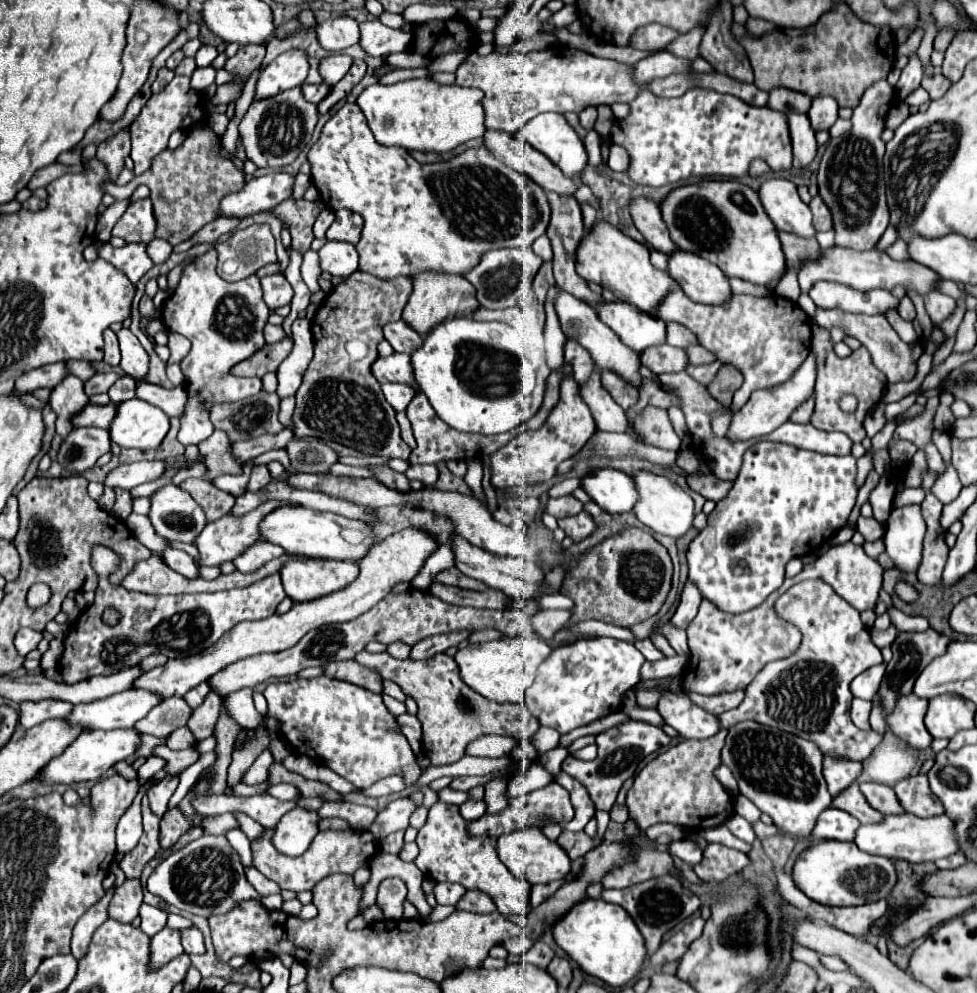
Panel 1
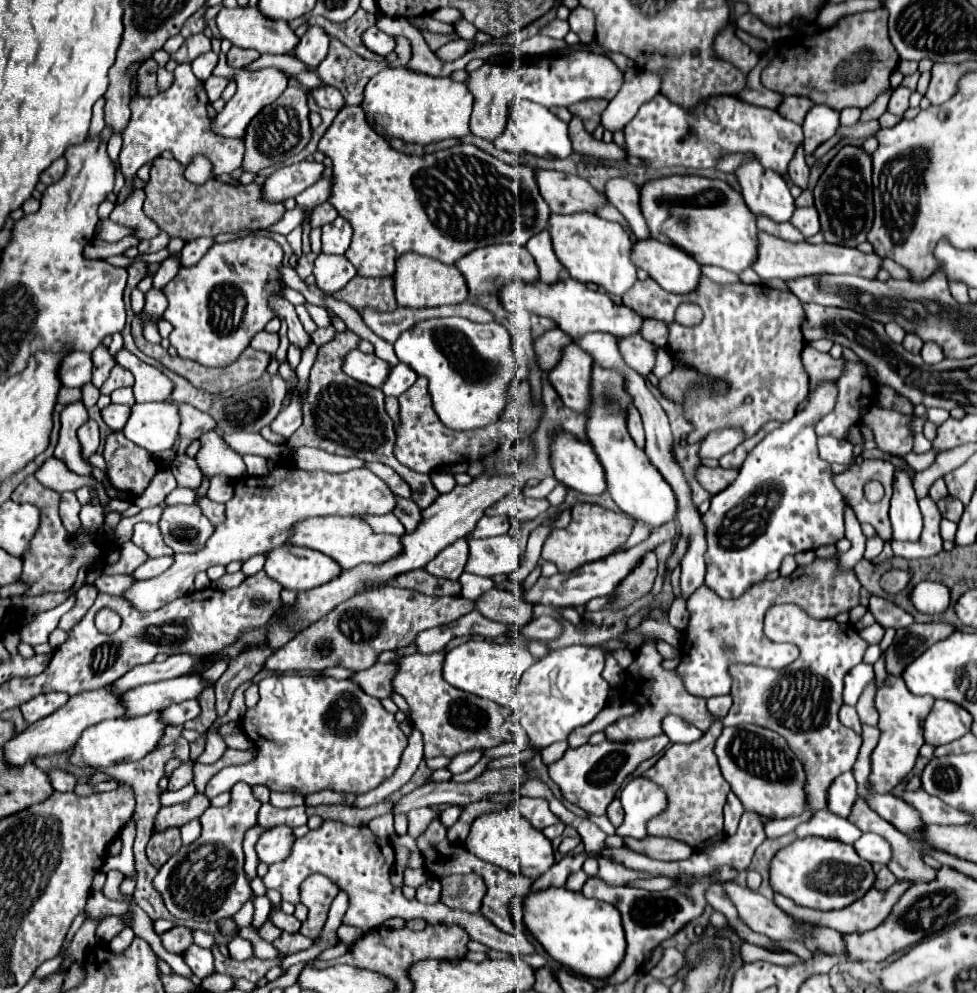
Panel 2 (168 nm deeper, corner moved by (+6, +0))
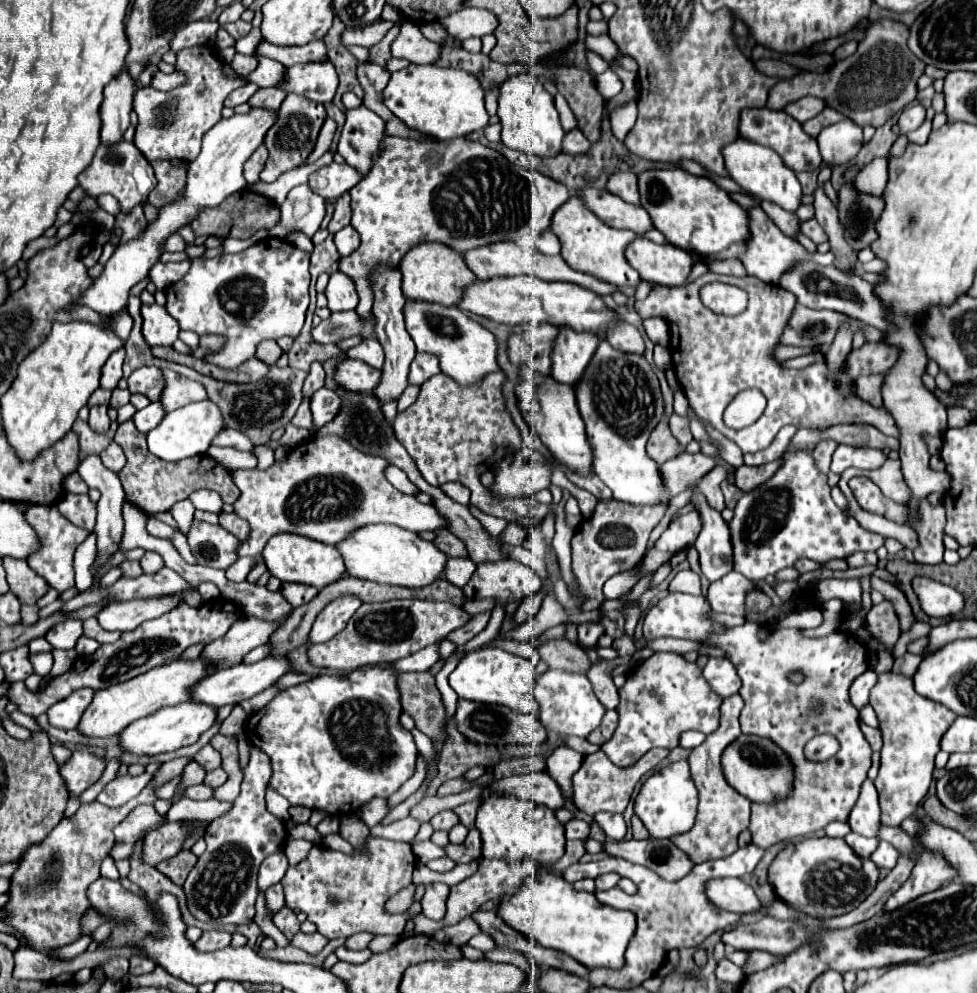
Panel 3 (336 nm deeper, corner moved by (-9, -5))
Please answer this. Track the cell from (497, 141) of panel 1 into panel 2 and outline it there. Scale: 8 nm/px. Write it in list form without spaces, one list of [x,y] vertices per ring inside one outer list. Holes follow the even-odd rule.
[[[536,168],[536,182],[542,198],[554,214],[596,212],[596,206],[606,204],[606,198],[580,176]]]

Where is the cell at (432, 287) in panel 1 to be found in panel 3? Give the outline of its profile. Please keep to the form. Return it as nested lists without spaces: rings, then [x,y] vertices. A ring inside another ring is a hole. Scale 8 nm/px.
[[[419,243],[411,247],[411,251],[401,259],[399,271],[403,273],[403,295],[407,299],[423,299],[443,305],[457,305],[463,287],[475,281],[475,275],[465,267],[463,255],[443,243]]]

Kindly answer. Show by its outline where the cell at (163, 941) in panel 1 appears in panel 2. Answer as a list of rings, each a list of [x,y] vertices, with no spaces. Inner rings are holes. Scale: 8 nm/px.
[[[174,926],[172,930],[164,932],[160,938],[162,938],[162,946],[168,952],[182,954],[182,950],[192,944],[192,930],[186,926]]]

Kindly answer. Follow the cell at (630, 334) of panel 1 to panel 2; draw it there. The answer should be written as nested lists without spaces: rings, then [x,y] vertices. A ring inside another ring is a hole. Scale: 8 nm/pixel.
[[[572,278],[558,280],[552,286],[544,286],[538,280],[532,284],[510,282],[506,290],[500,292],[500,298],[508,310],[517,308],[517,311],[521,309],[522,312],[532,312],[532,314],[554,320],[558,328],[564,330],[572,338],[578,338],[580,334],[588,334],[588,332],[610,332],[610,334],[616,334],[618,338],[626,338],[626,336],[638,334],[644,322],[644,318],[632,308],[624,304],[616,304],[610,300],[608,294],[598,292],[598,290],[596,292],[588,290],[584,284]]]

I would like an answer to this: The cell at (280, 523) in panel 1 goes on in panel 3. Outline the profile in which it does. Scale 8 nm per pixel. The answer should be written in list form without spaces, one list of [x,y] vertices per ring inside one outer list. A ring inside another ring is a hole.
[[[371,525],[353,531],[343,543],[337,545],[345,559],[345,567],[351,577],[385,583],[385,585],[399,585],[399,587],[427,587],[443,577],[447,555],[421,539],[417,533],[405,531],[395,525]]]

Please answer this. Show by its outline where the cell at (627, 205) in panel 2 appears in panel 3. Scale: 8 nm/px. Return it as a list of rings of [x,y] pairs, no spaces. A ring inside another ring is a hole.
[[[621,171],[621,173],[613,173],[607,179],[607,191],[611,191],[613,195],[623,197],[627,203],[639,205],[639,189],[637,189],[637,177],[631,171]]]

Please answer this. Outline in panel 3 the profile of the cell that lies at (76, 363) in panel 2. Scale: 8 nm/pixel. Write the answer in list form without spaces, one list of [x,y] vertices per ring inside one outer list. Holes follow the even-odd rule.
[[[125,349],[115,351],[115,353],[107,359],[107,363],[105,363],[105,367],[103,367],[101,387],[105,387],[105,389],[113,389],[113,387],[117,387],[117,381],[123,377],[123,371],[121,371],[123,359],[125,359]]]

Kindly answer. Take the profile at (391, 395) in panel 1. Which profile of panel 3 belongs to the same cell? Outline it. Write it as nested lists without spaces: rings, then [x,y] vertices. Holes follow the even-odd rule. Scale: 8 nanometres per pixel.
[[[417,351],[415,359],[411,361],[411,369],[409,369],[409,383],[411,385],[423,385],[429,377],[433,377],[437,373],[441,373],[439,357]]]

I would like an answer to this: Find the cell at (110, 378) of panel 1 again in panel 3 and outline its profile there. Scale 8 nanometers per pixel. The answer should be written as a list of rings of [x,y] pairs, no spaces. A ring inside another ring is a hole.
[[[139,367],[129,377],[129,391],[141,393],[151,401],[159,401],[165,387],[165,379],[161,369],[157,367]]]

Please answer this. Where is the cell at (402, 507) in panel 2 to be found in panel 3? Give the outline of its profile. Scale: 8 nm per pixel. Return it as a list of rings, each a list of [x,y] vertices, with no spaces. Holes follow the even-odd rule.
[[[439,531],[435,545],[447,553],[447,557],[467,557],[467,549],[465,543],[461,539],[457,539],[455,535],[451,535],[449,531]]]

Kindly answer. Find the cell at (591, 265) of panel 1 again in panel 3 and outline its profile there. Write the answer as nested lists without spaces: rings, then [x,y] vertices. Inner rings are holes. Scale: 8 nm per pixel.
[[[569,197],[567,203],[563,203],[563,207],[559,207],[551,219],[551,227],[549,227],[561,243],[561,257],[565,259],[565,263],[569,267],[573,267],[575,271],[581,273],[591,273],[607,283],[613,285],[639,285],[639,275],[637,271],[625,261],[623,255],[623,247],[627,247],[627,243],[631,243],[631,239],[635,239],[637,235],[633,231],[621,231],[621,229],[613,229],[609,225],[605,225],[591,209],[585,207],[585,203],[579,197]]]

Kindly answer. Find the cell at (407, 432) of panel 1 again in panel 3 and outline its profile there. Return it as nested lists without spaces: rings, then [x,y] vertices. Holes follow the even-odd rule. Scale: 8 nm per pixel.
[[[409,385],[405,391],[403,391],[403,395],[399,397],[399,403],[397,403],[397,409],[399,411],[405,411],[415,399],[417,399],[417,395],[419,395],[419,387],[415,387],[415,385]]]

